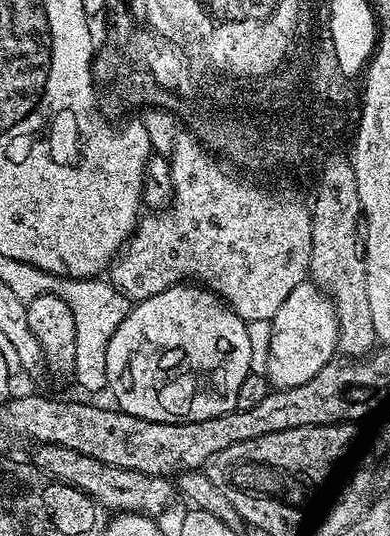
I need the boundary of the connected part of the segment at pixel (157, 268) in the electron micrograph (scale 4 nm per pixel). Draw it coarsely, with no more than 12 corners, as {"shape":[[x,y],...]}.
{"shape":[[188,131],[172,204],[110,266],[133,302],[199,283],[266,320],[309,276],[292,189],[227,173]]}

